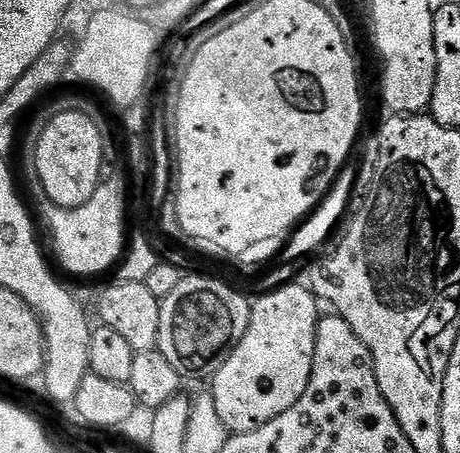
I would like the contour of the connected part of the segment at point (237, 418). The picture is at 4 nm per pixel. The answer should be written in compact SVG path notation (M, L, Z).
M293 283L290 287L281 287L278 291L269 291L258 303L252 304L249 312L247 333L235 345L235 349L223 361L223 365L211 377L211 394L215 401L215 413L219 413L226 432L234 435L251 433L251 429L259 429L259 425L267 425L267 421L275 421L279 413L287 413L299 397L303 397L303 389L307 389L307 381L311 381L311 365L315 357L315 341L317 340L317 312L319 300L308 286Z

